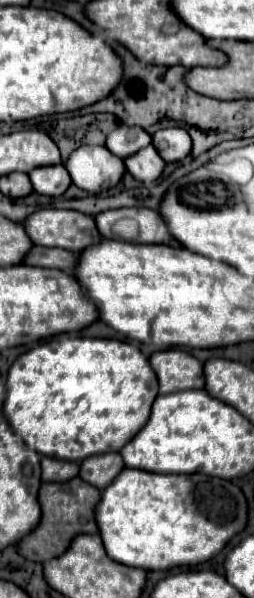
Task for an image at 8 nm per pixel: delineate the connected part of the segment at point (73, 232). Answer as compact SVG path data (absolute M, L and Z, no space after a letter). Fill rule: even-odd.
M42 209L24 221L30 239L44 247L62 247L68 251L84 251L88 243L102 239L94 215L66 209Z

